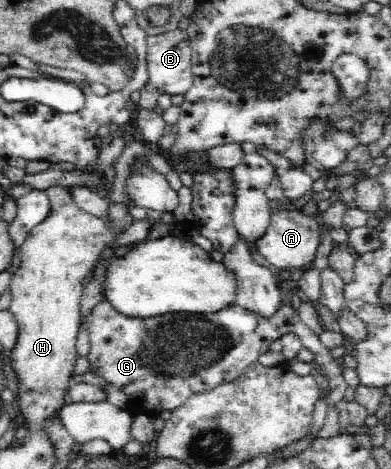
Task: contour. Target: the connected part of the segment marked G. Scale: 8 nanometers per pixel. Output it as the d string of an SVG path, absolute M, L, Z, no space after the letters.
M104 297L93 308L90 321L88 329L90 350L87 356L90 361L90 369L96 370L102 379L114 384L127 396L128 408L134 414L152 415L159 414L162 410L176 410L190 396L237 379L242 376L250 364L258 360L260 354L268 352L268 346L271 342L289 332L297 334L302 339L303 346L315 354L315 360L320 366L321 374L327 376L330 390L328 395L324 397L328 406L340 406L344 391L348 388L340 369L340 359L332 356L331 349L320 341L320 337L314 331L300 321L298 313L291 306L280 305L280 308L270 318L262 318L236 304L230 304L216 313L188 314L188 312L182 312L180 314L177 312L142 318L118 313L110 305L110 301Z

